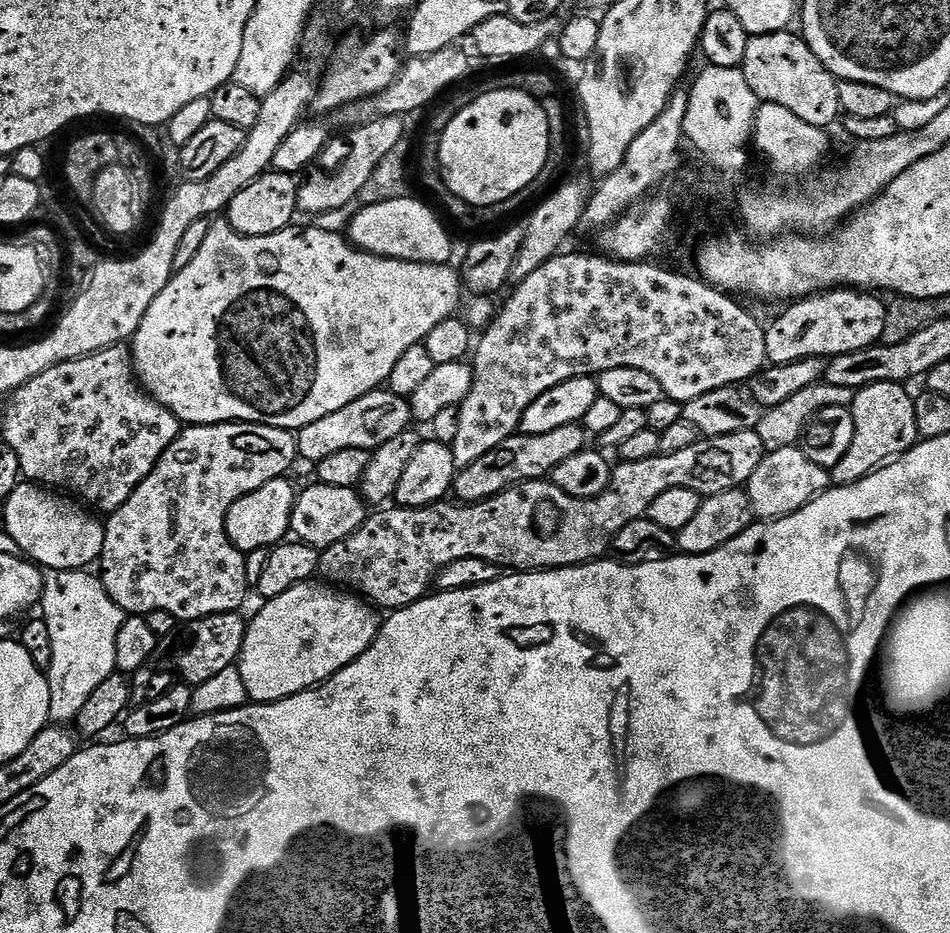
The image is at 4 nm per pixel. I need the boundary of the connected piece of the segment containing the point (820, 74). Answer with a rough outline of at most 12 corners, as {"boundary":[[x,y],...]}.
{"boundary":[[803,35],[751,37],[742,65],[764,104],[831,129],[838,81]]}

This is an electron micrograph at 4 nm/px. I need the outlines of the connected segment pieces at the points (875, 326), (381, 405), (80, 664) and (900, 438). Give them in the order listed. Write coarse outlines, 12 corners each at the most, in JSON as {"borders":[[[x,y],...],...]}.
{"borders":[[[824,290],[765,327],[767,363],[881,343],[888,309],[868,290]],[[377,390],[299,429],[315,462],[409,431],[405,397]],[[88,570],[52,572],[49,721],[68,726],[116,672],[126,613]],[[878,382],[852,397],[853,441],[830,469],[841,488],[918,442],[916,401]]]}

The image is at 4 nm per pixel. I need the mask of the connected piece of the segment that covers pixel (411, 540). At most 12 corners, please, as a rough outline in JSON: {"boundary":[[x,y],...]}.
{"boundary":[[756,431],[626,460],[593,500],[547,479],[373,511],[319,575],[377,609],[458,558],[590,564],[658,494],[744,488]]}

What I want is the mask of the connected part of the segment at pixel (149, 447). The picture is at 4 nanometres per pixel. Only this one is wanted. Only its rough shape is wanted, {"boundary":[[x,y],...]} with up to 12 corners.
{"boundary":[[124,346],[11,393],[21,477],[111,514],[182,431]]}

